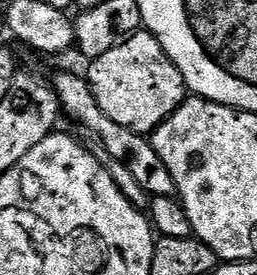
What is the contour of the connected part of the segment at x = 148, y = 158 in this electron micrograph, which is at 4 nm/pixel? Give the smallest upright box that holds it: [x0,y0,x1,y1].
[52,72,174,198]

